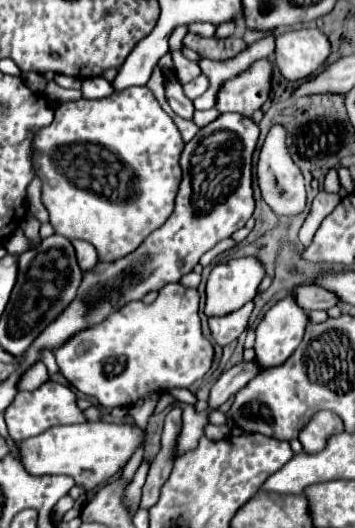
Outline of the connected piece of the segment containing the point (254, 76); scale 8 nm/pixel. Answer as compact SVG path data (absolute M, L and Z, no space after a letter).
M271 60L255 62L247 72L225 82L217 94L219 112L237 112L251 118L263 106L271 90Z

